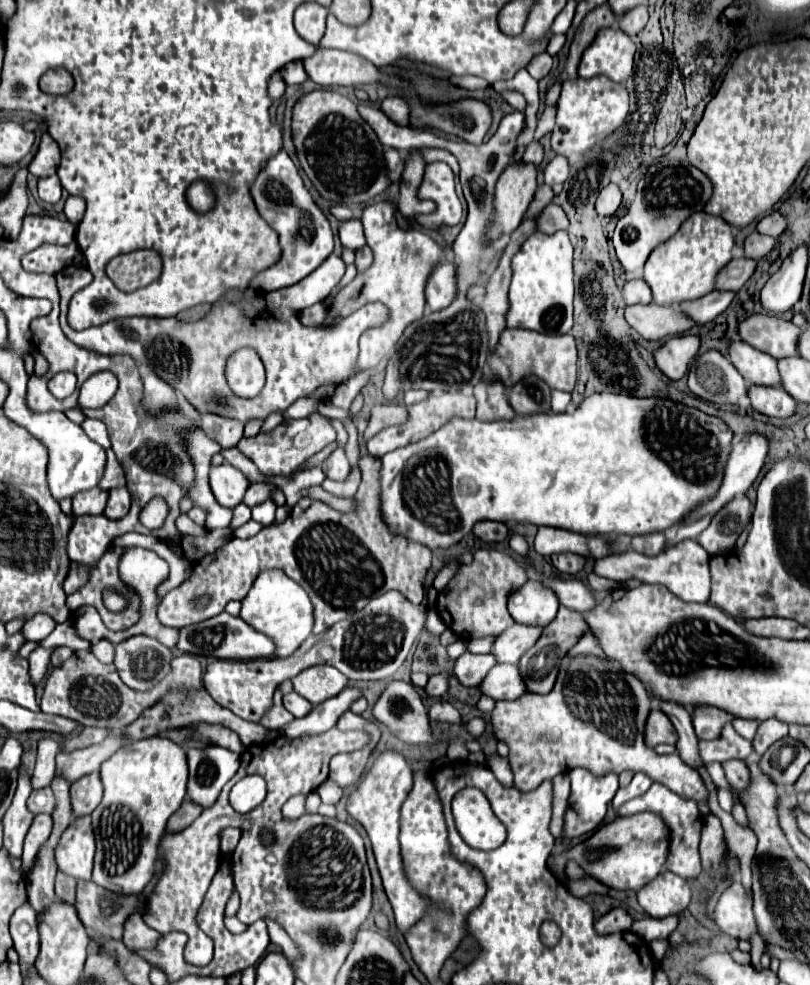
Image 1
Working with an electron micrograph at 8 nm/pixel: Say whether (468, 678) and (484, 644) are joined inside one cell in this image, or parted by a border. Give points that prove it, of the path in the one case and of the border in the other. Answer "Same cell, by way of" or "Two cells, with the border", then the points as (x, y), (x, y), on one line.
Two cells, with the border (468, 651), (475, 655), (484, 655), (490, 653)

